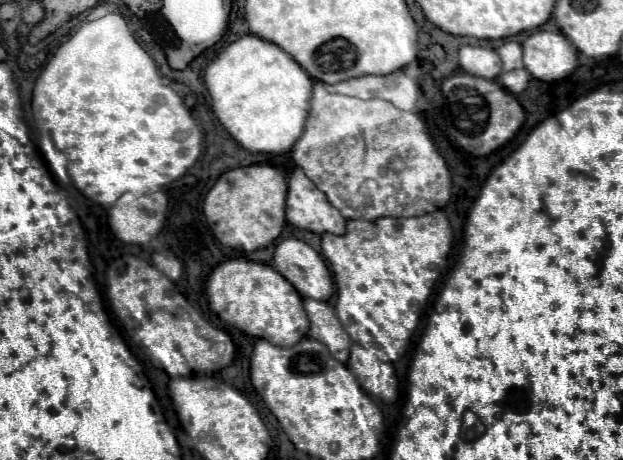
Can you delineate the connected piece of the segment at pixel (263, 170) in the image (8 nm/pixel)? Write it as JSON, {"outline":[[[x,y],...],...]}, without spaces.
{"outline":[[[252,164],[224,172],[212,190],[204,198],[204,216],[214,236],[228,248],[252,252],[272,244],[284,224],[284,200],[286,200],[284,174],[268,164]]]}

